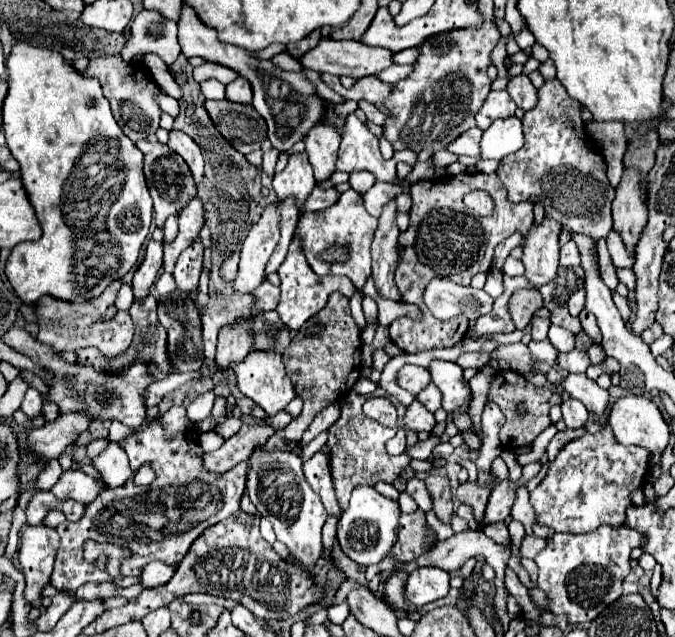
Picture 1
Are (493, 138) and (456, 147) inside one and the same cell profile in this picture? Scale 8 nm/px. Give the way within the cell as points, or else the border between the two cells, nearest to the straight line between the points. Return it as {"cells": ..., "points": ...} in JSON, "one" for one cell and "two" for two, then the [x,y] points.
{"cells":"two","points":[[459,157],[461,155],[464,155],[469,156],[470,158],[476,158],[476,160],[480,158],[481,139],[483,136],[483,131]]}

